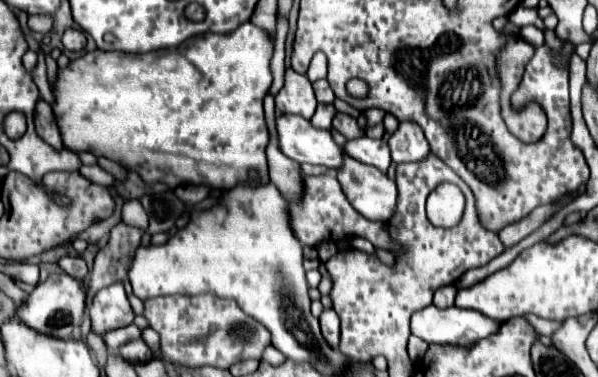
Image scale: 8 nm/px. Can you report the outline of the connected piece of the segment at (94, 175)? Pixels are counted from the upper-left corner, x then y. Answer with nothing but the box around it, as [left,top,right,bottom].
[81,166,115,186]

